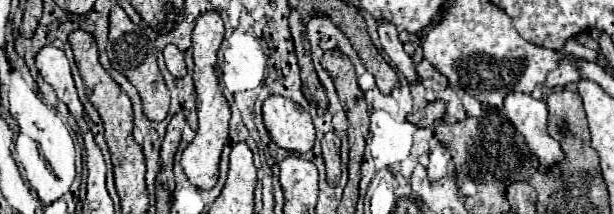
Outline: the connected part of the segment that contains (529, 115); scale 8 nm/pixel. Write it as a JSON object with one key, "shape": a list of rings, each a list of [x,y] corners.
{"shape":[[[510,92],[504,98],[504,112],[524,134],[530,152],[540,160],[540,168],[548,168],[564,158],[560,144],[546,134],[548,108],[544,100],[532,98],[528,92]]]}

